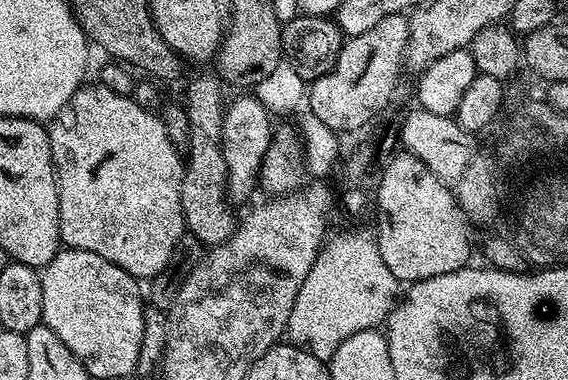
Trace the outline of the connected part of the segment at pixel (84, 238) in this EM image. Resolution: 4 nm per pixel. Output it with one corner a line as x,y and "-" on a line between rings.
83,84
77,87
71,93
68,104
64,104
64,108
60,108
60,112
54,115
48,126
54,174
58,178
58,237
63,247
84,252
96,252
96,256
104,256
104,260
124,268
124,272
128,272
133,278
149,280
169,266
172,252
186,230
186,222
182,219
182,201
180,200
184,162
180,156
178,159
179,149
169,140
165,125
155,111
140,108
131,96
120,96
116,92
112,92
112,88
104,88
100,84
93,85

